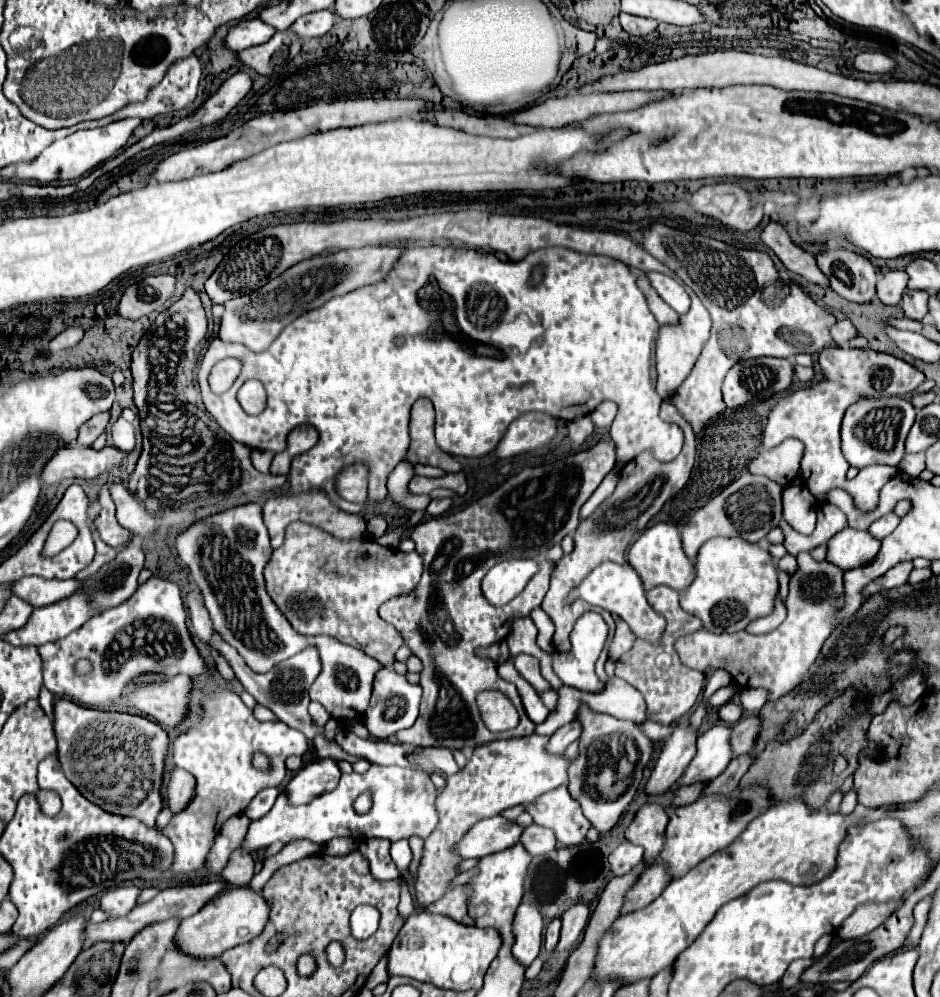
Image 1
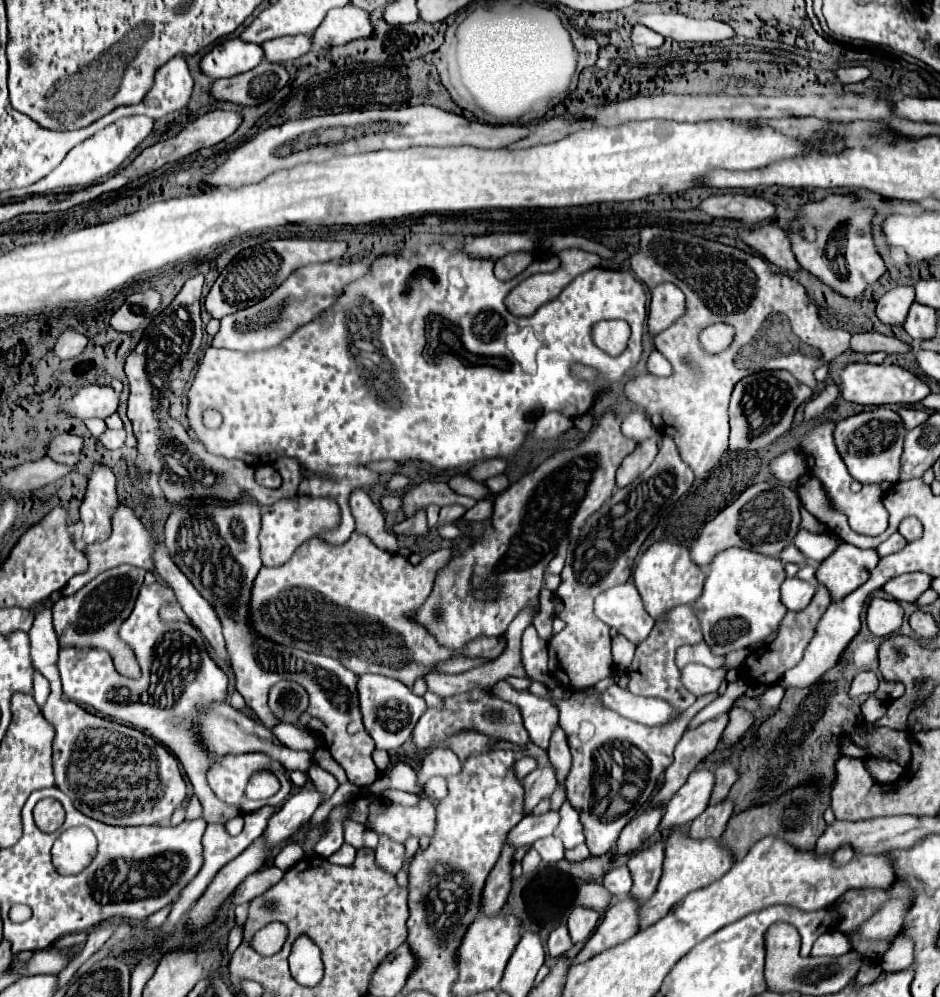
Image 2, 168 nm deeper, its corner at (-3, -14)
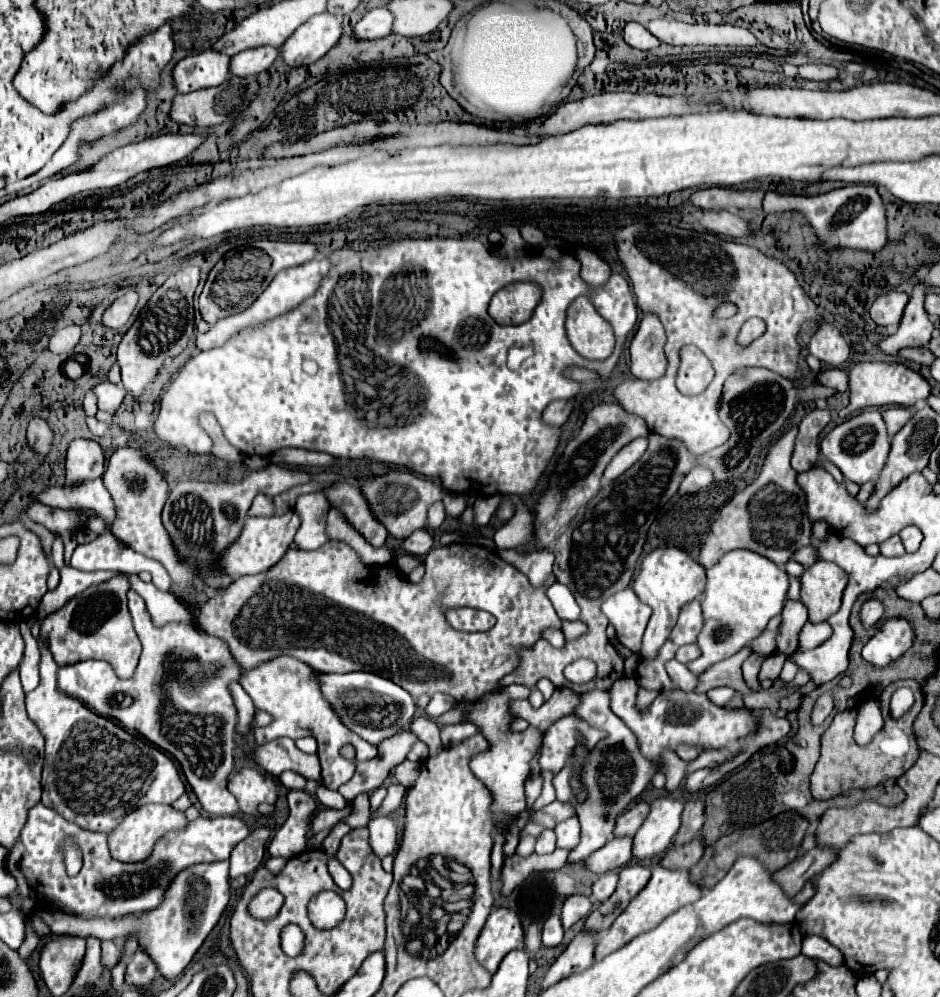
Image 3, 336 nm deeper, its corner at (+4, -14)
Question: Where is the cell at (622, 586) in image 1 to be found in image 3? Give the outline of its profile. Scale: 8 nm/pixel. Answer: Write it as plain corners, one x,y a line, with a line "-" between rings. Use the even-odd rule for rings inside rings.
627,586
625,590
615,592
601,604
601,612
607,616
609,624
617,630
617,640
633,652
641,650
641,638
651,616
651,608
635,596

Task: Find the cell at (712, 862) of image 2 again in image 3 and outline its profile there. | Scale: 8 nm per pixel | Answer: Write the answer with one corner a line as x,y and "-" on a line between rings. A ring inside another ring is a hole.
655,862
651,870
653,870
653,876
647,882
647,886
631,900
631,904
619,914
619,918
613,922
613,926
607,930
607,934
603,934
603,938
599,940
599,954
595,954
597,960
601,960
603,956
625,946
635,936
655,928
661,920
665,920
669,914
673,914
681,906
691,904
697,898
701,898
703,888
689,878
689,870
669,870
669,868
663,868
659,862

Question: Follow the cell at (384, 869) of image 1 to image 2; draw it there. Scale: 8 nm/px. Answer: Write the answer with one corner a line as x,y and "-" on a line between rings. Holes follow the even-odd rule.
380,838
376,846
376,864
390,874
396,874
404,864
404,844
390,842
390,838

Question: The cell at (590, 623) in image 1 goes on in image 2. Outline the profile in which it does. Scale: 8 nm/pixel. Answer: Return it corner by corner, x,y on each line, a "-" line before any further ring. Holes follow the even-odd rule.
614,684
614,688
608,688
602,696
602,702
606,708
616,710
620,716
640,722
644,726
658,726
674,720
678,716
676,710
670,710
668,702
662,702
662,698
642,698
628,692
628,688
620,688

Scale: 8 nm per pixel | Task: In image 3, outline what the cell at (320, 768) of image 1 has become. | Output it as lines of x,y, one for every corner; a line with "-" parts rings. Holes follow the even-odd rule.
267,820
263,826
255,828
247,840
239,842
231,854
231,868
229,868
229,876
241,876
241,874
251,874
257,870
257,866
261,866
263,862
263,854
265,854
265,844
271,838
271,820

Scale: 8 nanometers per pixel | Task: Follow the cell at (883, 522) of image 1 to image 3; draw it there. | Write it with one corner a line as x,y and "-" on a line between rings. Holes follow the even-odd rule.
899,536
887,538
885,542
879,544
879,548
881,548
881,554
883,554
883,556
901,556
901,554
905,554
905,548
903,548

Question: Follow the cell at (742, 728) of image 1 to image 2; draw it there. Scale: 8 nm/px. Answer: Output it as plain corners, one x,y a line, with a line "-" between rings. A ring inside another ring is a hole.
724,762
716,768
716,784
714,784
714,790
712,790
712,796
710,796
710,806
714,802
722,802
722,798
728,796
732,784
736,782
738,774
736,774
736,764
732,762

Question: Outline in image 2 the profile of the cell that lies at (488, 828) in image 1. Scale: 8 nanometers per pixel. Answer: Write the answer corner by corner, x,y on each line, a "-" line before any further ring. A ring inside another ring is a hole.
550,810
540,816
526,816
522,818
508,834
506,844
518,848
518,846
530,846
540,838
550,836
558,826
558,810

